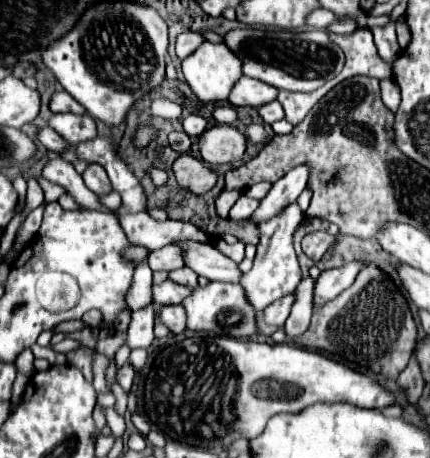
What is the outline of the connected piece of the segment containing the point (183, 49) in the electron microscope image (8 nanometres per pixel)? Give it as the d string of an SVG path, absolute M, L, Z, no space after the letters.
M185 31L177 37L177 57L179 59L185 59L191 55L191 51L195 51L201 43L205 43L205 37L203 33L197 33L197 31Z

